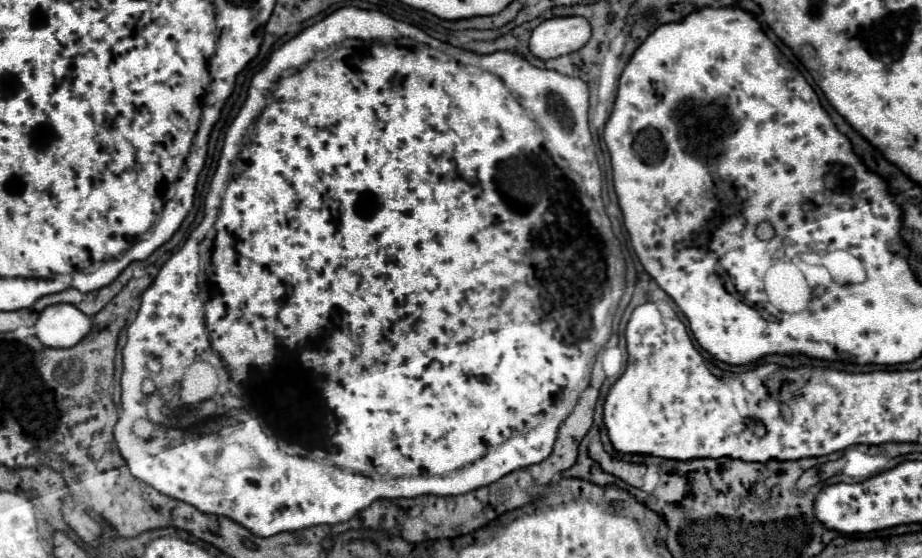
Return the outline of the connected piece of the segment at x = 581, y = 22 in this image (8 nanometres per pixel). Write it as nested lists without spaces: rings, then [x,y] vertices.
[[[553,17],[533,29],[529,49],[535,57],[551,59],[581,49],[591,37],[585,17]]]

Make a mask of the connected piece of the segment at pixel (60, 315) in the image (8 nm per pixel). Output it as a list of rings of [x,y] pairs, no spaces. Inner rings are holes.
[[[59,303],[41,311],[35,335],[45,347],[73,347],[91,331],[91,323],[93,319],[75,305]]]

